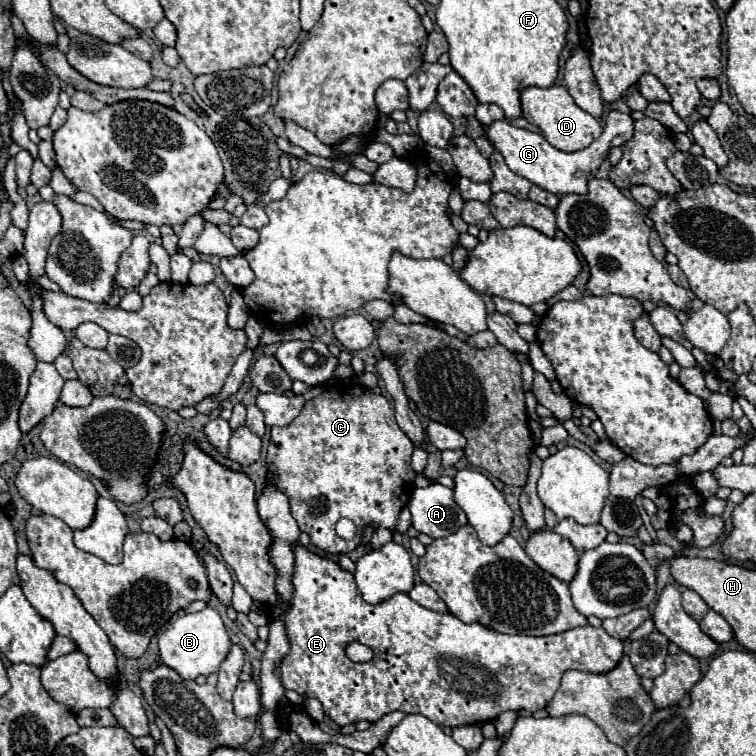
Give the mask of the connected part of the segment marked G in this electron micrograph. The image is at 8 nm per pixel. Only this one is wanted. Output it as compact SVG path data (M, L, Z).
M609 111L607 125L599 139L595 139L589 147L585 147L581 151L573 151L573 153L555 149L553 145L547 143L547 139L543 135L527 131L527 129L519 129L519 127L511 125L507 119L493 121L485 129L485 137L505 157L505 163L509 165L509 169L513 173L529 179L531 183L535 183L541 189L551 191L555 195L585 193L591 171L597 169L609 157L609 151L615 145L623 145L627 139L631 139L631 135L633 135L633 119L627 113L619 113L619 111Z

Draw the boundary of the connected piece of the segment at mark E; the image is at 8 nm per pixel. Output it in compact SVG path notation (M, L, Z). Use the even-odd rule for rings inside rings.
M297 543L297 547L293 547L293 555L295 555L295 575L293 575L293 597L291 597L291 603L287 605L285 613L281 615L281 621L285 625L285 631L287 631L287 639L289 639L289 653L285 655L283 663L281 663L281 677L283 677L283 685L287 689L293 689L297 691L299 695L309 695L309 697L317 697L321 703L323 703L323 709L327 715L331 715L331 719L343 727L347 723L357 723L361 719L367 719L367 721L377 721L379 717L383 717L385 713L389 711L405 711L405 713L421 713L425 717L429 717L433 723L437 725L447 725L447 727L459 727L459 725L465 725L465 723L485 723L485 721L493 721L499 713L503 711L509 711L509 709L515 709L515 711L521 711L521 709L527 709L527 711L537 711L537 709L543 709L555 695L557 687L561 685L561 677L567 669L579 669L579 671L591 671L591 673L605 673L609 669L613 669L621 655L623 655L623 643L615 637L611 637L603 627L591 627L591 625L585 625L585 627L575 627L575 629L569 629L565 633L557 633L557 635L547 635L547 637L527 637L527 635L503 635L503 633L497 633L481 623L463 623L461 619L457 619L455 615L451 613L435 613L431 609L425 609L421 605L417 605L407 593L395 593L393 597L389 597L387 601L381 601L377 605L371 605L371 603L365 603L361 593L357 591L357 585L355 585L355 579L349 571L341 569L341 565L329 557L321 557L313 551L309 551L307 547L303 547L301 543ZM349 641L361 641L363 645L371 647L373 649L373 659L369 663L353 663L347 659L345 655L345 645Z

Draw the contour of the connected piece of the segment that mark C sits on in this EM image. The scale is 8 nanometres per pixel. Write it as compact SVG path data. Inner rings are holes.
M341 383L341 385L335 385L335 389L325 389L321 395L309 399L301 413L293 419L291 425L287 427L271 427L271 443L269 443L269 449L267 449L267 465L271 467L271 471L275 471L275 483L277 487L289 497L289 503L291 503L291 513L295 517L295 521L299 523L299 529L305 531L309 537L311 537L311 543L317 545L319 549L325 549L327 553L349 553L353 551L359 543L361 543L361 531L363 527L369 523L373 525L375 529L377 527L387 527L391 531L395 531L395 523L399 519L399 513L401 509L409 503L411 499L411 493L415 491L415 471L411 469L411 455L413 455L413 443L409 441L409 437L397 427L395 423L395 411L393 411L393 401L389 401L387 397L383 395L377 395L373 393L371 389L359 385L359 383ZM341 517L347 517L351 519L355 525L357 525L357 535L351 539L351 541L345 541L341 539L337 533L335 533L335 523L341 519Z

